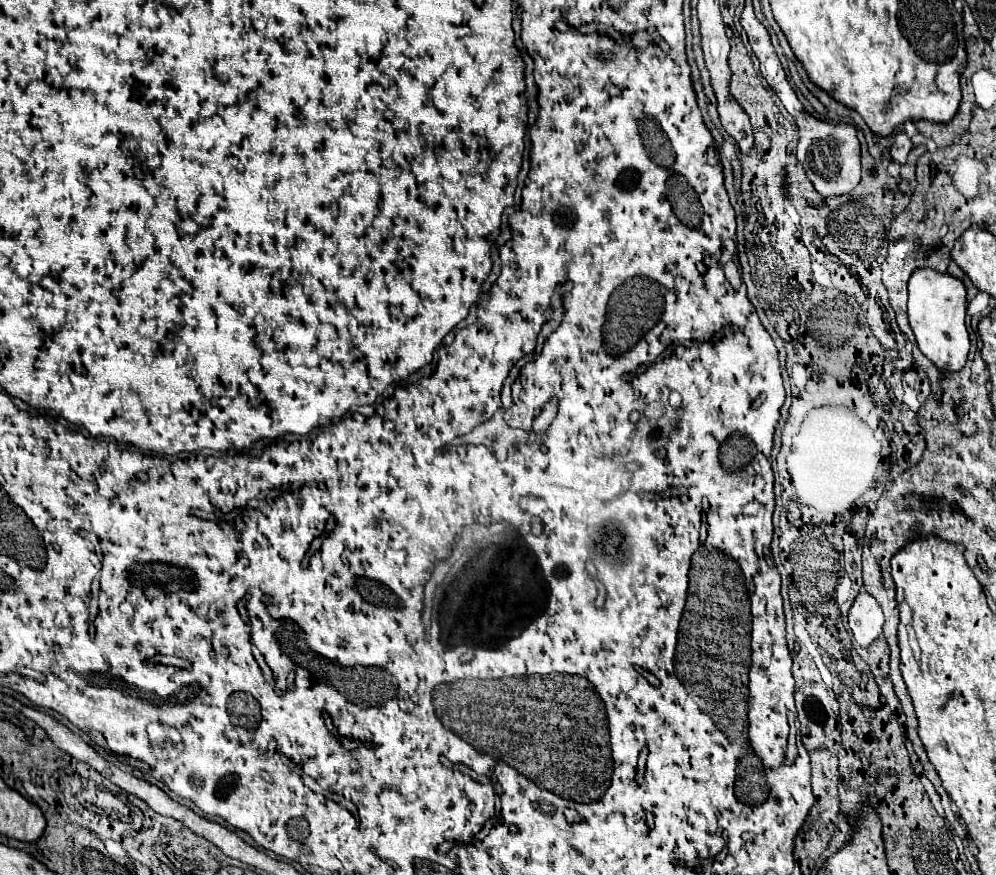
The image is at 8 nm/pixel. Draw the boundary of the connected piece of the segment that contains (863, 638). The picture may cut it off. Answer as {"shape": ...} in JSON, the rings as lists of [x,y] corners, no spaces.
{"shape":[[[859,592],[849,610],[849,626],[857,646],[865,648],[873,644],[883,630],[883,612],[877,600],[873,600],[869,594]]]}

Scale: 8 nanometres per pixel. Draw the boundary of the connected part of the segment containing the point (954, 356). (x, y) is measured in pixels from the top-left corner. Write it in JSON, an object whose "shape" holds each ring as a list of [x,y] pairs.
{"shape":[[[915,270],[909,278],[909,324],[919,350],[941,370],[957,372],[969,354],[969,332],[965,326],[967,292],[959,278],[935,270]]]}

